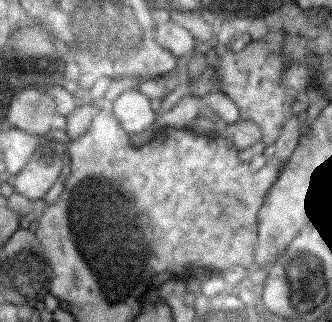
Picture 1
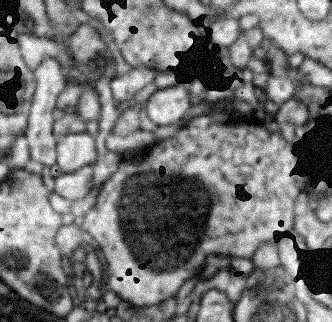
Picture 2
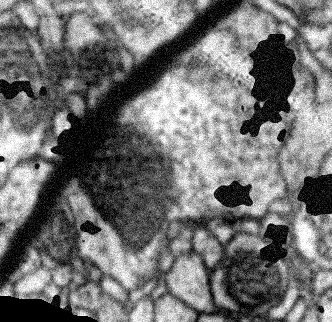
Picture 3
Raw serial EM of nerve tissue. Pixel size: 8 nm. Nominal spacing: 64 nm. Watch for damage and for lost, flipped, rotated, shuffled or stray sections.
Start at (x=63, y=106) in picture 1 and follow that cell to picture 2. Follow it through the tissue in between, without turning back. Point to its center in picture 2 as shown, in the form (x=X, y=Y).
(x=72, y=123)

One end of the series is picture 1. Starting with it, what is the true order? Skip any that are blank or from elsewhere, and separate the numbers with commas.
1, 3, 2

